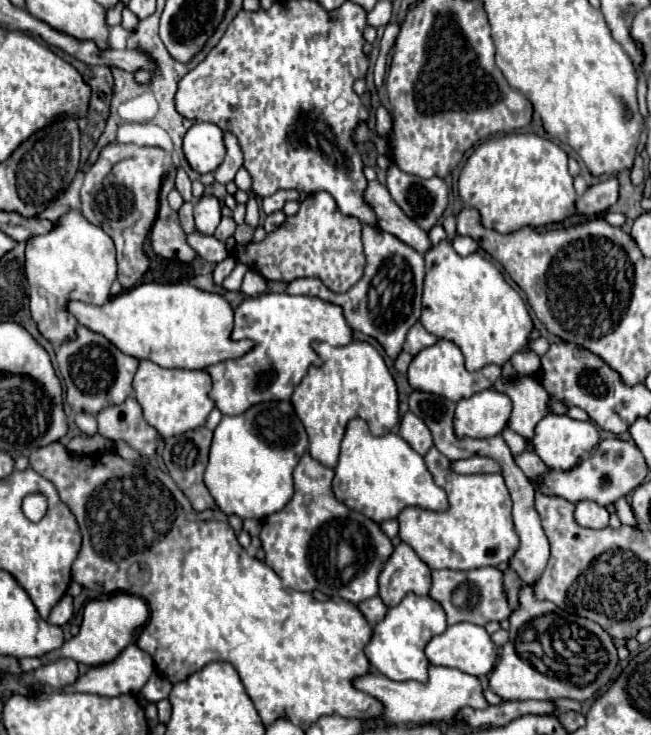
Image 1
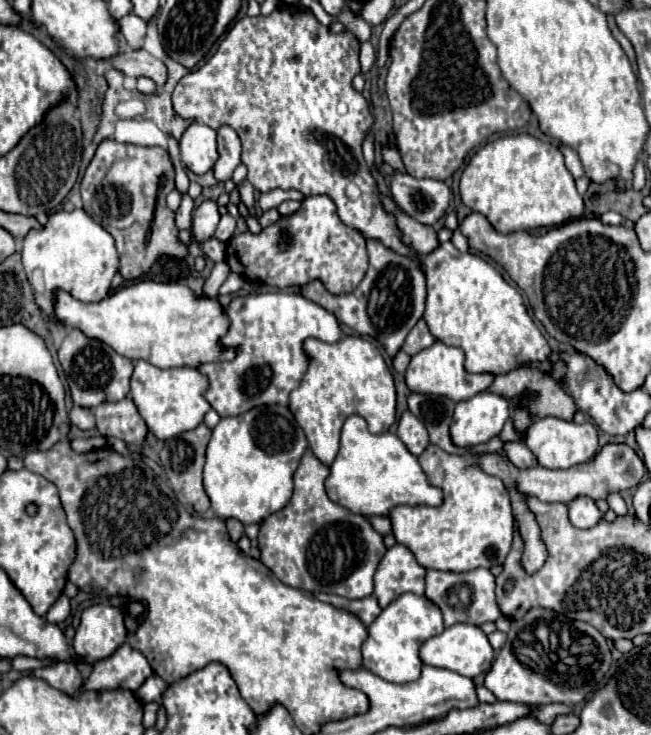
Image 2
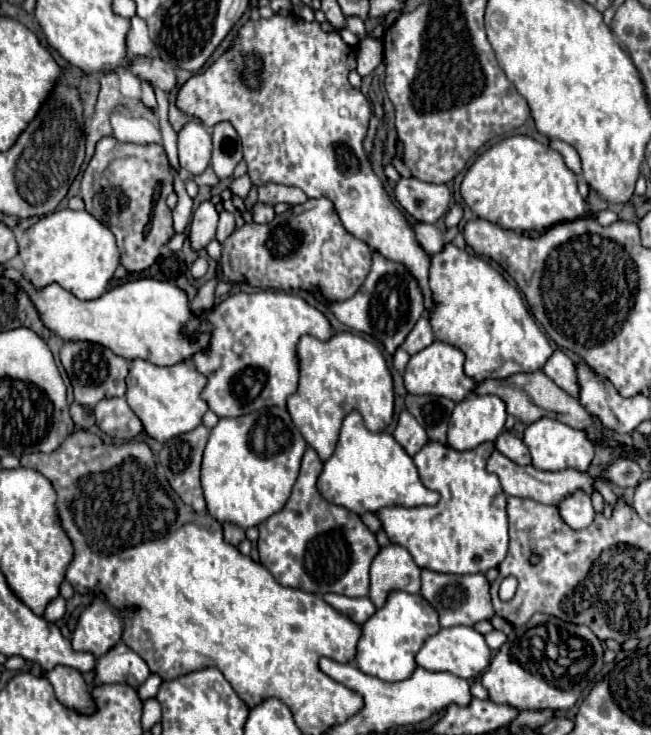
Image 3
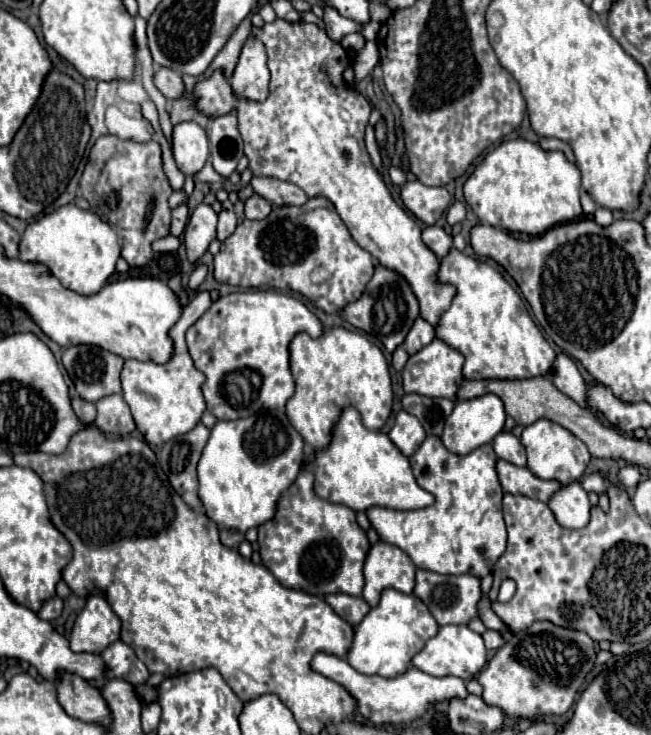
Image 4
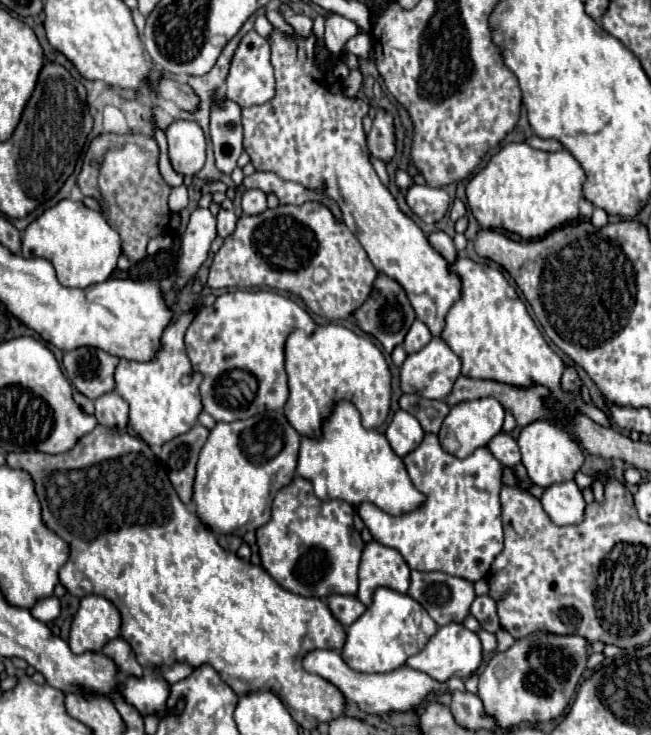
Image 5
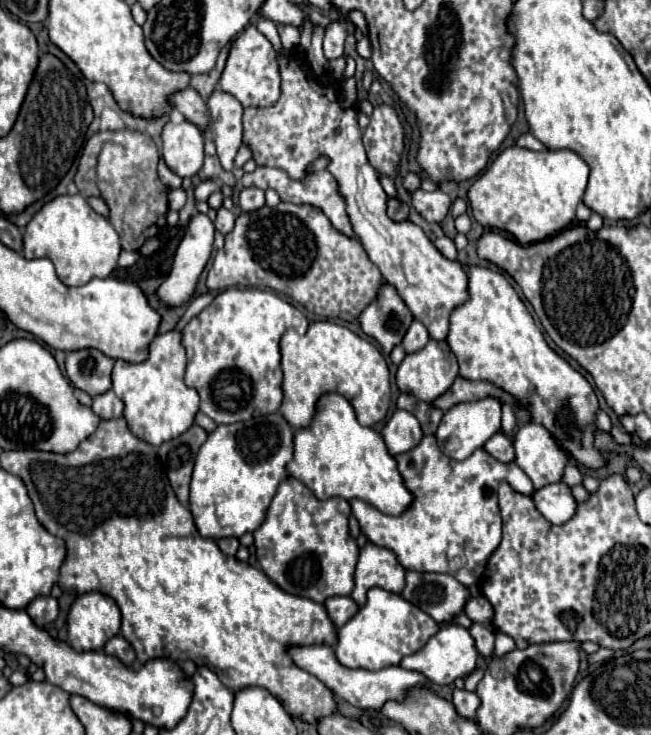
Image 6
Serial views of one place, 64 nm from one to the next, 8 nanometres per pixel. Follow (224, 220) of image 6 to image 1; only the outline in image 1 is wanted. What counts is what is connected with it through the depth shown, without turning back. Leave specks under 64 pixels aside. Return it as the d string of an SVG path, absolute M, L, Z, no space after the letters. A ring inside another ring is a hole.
M222 218L222 222L218 224L216 232L214 232L214 238L220 240L220 242L226 242L236 230L236 222L232 218Z

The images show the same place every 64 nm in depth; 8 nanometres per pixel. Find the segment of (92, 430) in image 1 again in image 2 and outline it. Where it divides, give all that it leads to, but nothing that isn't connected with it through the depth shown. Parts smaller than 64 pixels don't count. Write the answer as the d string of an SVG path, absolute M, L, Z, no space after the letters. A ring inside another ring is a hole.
M74 406L74 408L70 410L70 420L72 420L74 426L78 426L78 428L82 428L82 430L90 430L90 428L96 426L96 424L94 424L94 414L92 414L92 410L86 410L86 408L80 408L80 406Z

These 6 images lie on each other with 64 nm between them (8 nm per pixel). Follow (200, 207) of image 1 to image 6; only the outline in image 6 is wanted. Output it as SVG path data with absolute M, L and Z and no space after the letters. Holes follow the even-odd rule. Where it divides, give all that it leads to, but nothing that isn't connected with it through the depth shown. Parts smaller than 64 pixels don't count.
M196 212L188 224L188 228L184 230L184 236L182 236L182 242L176 250L176 256L174 256L174 264L172 264L172 270L170 274L166 276L166 280L162 282L162 286L158 288L158 296L164 304L168 306L180 306L184 302L190 300L192 292L194 292L194 286L198 282L198 276L202 274L210 254L212 254L212 242L214 242L214 222L208 218L208 214L202 214L202 212Z

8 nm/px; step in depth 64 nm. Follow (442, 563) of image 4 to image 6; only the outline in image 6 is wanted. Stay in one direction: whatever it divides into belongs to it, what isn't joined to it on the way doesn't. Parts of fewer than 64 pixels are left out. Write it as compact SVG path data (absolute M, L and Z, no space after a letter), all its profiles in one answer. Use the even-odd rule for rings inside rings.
M424 436L414 450L396 456L396 462L408 490L414 494L414 502L404 514L388 516L372 504L352 500L352 514L358 518L362 532L370 542L392 550L406 570L444 572L464 586L476 584L502 540L496 488L502 480L518 480L520 468L514 462L498 462L482 448L462 462L452 460L440 452L436 436Z

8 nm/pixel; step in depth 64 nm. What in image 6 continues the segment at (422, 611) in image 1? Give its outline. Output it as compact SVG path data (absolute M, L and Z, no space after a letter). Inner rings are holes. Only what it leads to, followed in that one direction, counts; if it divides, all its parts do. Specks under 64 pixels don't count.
M370 588L368 602L348 624L338 630L336 658L348 668L382 670L388 666L398 666L404 656L422 650L428 638L436 632L438 624L418 606L404 600L400 594L382 588Z

